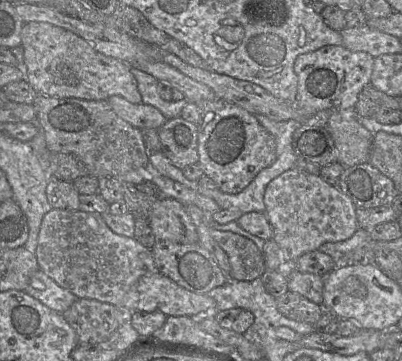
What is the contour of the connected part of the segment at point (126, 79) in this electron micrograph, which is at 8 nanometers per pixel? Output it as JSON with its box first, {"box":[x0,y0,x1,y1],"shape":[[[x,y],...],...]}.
{"box":[21,22,142,103],"shape":[[[44,22],[24,23],[21,47],[24,49],[24,79],[39,95],[95,101],[120,96],[131,103],[142,103],[132,66],[103,55],[70,31]]]}

